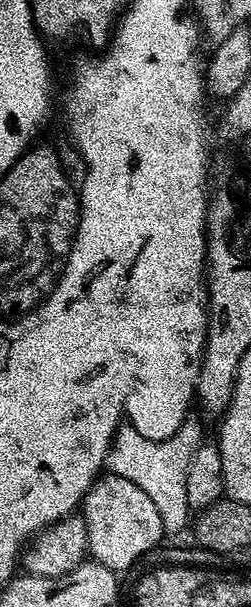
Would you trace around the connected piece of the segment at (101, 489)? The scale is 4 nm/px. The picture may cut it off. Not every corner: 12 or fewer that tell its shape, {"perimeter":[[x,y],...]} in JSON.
{"perimeter":[[99,475],[82,497],[89,555],[116,574],[164,540],[136,482]]}

